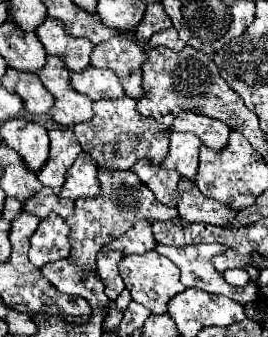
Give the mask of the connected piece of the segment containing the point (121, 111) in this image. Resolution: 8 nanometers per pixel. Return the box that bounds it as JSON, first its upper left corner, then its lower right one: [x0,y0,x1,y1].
[73,95,169,171]

